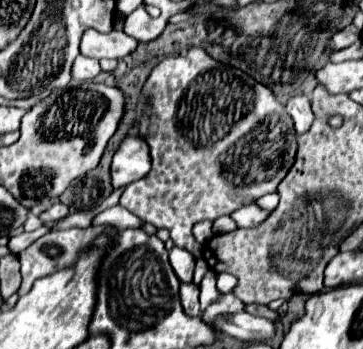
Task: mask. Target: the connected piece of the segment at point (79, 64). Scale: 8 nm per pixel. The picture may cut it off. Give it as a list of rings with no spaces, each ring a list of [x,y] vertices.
[[[79,54],[73,62],[73,78],[75,80],[93,80],[101,72],[97,60],[87,60]]]

